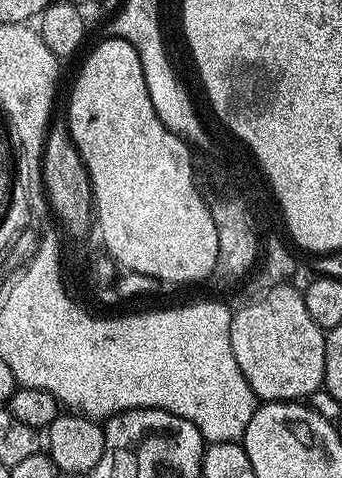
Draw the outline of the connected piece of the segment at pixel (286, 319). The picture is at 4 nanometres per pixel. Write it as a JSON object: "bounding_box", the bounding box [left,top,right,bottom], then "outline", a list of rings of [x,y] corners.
{"bounding_box":[230,285,324,401],"outline":[[[285,285],[270,290],[262,300],[238,307],[230,321],[236,365],[255,396],[262,401],[306,401],[324,387],[324,345],[321,327],[308,317],[302,292]]]}

